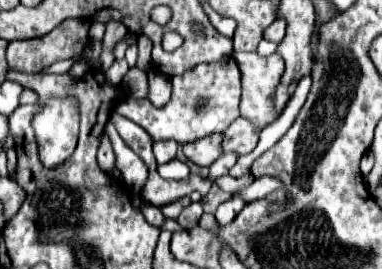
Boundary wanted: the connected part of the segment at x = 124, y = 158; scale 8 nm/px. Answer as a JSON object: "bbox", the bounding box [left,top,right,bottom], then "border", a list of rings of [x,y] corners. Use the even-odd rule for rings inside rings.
{"bbox":[106,122,148,192],"border":[[[112,122],[106,124],[106,134],[108,134],[110,142],[112,142],[114,152],[116,152],[116,168],[120,170],[124,182],[126,182],[128,186],[132,186],[134,192],[140,192],[142,182],[146,182],[146,174],[148,174],[146,164],[144,164],[144,162],[130,150],[130,146],[118,136],[118,132],[116,132],[116,128],[114,128]]]}

